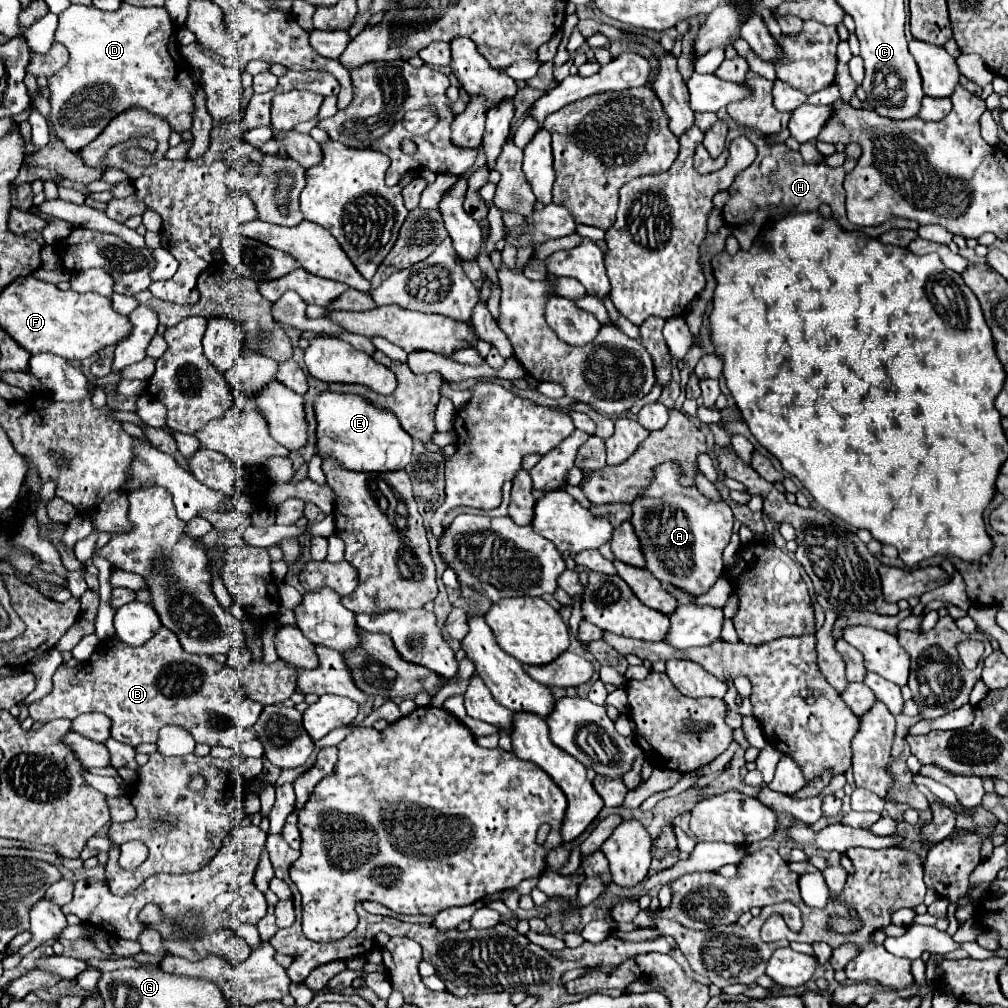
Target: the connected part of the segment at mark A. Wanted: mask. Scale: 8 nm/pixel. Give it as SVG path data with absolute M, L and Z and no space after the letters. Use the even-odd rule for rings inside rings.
M674 460L654 468L654 480L630 504L630 524L638 540L642 540L646 568L662 584L672 584L692 596L702 596L724 572L722 552L730 542L734 516L722 498L710 500L696 486L682 486L682 476L682 468Z

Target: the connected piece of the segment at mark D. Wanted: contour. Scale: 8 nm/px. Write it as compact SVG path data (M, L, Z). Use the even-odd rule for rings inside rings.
M122 2L118 10L104 12L94 6L72 4L58 18L60 24L56 28L56 40L68 48L70 60L56 72L56 76L48 78L48 88L52 94L50 120L56 136L68 150L82 150L106 128L114 116L132 106L140 106L164 116L172 130L184 132L192 126L192 92L196 84L190 78L190 66L186 66L186 60L178 50L176 26L166 8L138 8Z

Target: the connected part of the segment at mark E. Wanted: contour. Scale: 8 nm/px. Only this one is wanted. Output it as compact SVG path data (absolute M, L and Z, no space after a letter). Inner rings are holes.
M324 390L314 400L314 414L316 454L322 460L332 456L342 468L356 472L400 470L410 462L414 438L400 426L398 418L390 410L374 406L364 396Z

